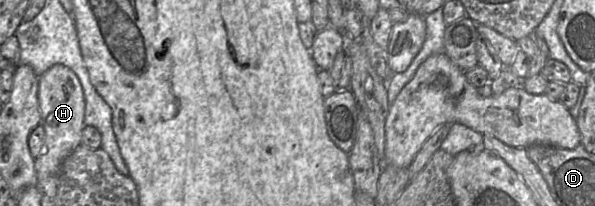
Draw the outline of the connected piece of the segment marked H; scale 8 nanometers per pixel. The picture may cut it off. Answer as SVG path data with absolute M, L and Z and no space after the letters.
M55 64L39 76L38 90L40 125L45 130L44 150L35 159L37 182L56 174L65 158L82 145L82 131L85 127L85 97L77 75L62 64Z

